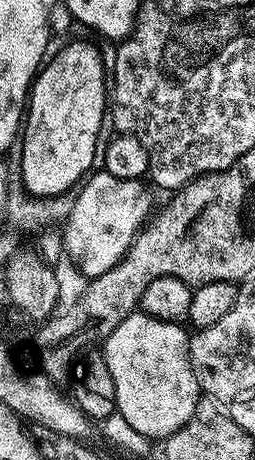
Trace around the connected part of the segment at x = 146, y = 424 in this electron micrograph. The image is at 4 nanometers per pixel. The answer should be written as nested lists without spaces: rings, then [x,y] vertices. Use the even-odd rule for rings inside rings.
[[[136,311],[102,342],[102,360],[114,367],[115,409],[134,431],[148,439],[165,439],[173,435],[182,425],[189,423],[189,419],[195,416],[201,405],[201,382],[193,364],[192,342],[189,340],[189,333],[187,337],[183,328],[182,324],[174,325],[150,317],[148,313]]]

